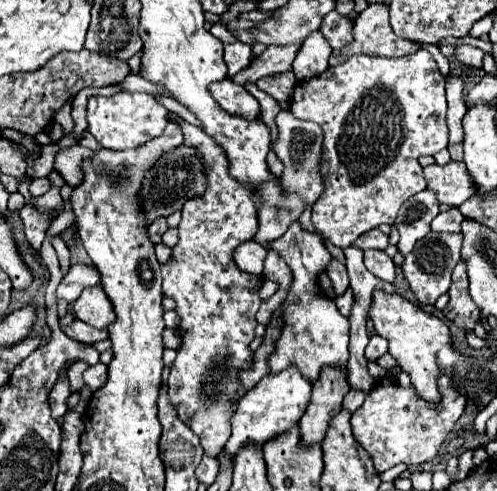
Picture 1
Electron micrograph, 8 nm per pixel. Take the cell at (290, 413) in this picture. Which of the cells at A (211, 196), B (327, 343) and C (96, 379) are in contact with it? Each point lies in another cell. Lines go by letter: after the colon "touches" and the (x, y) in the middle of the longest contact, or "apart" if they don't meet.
A: touches (230, 423)
B: touches (297, 368)
C: apart

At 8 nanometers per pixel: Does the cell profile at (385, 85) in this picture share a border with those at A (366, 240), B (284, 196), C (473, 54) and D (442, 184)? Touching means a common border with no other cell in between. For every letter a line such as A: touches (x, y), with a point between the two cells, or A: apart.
A: touches (364, 232)
B: touches (321, 149)
C: apart
D: touches (424, 177)

